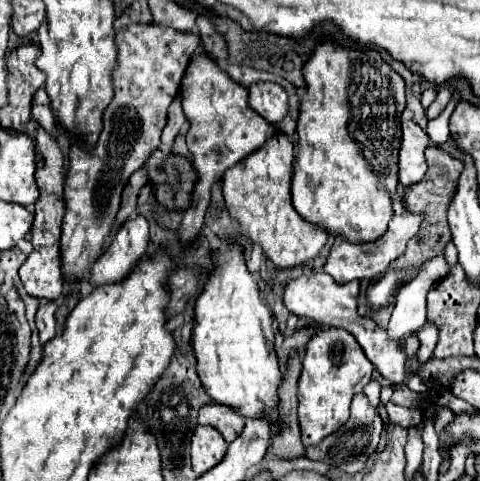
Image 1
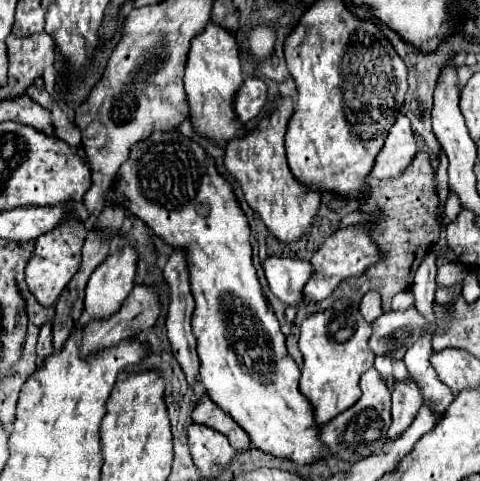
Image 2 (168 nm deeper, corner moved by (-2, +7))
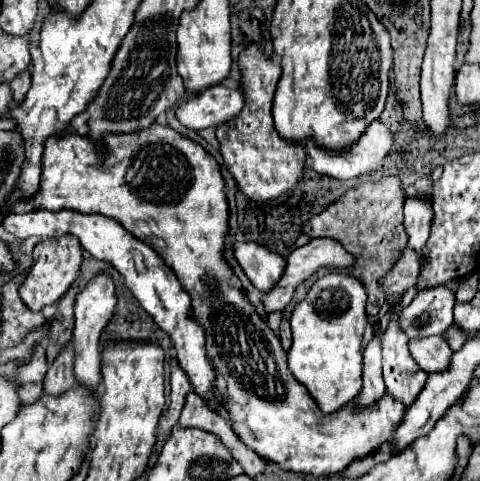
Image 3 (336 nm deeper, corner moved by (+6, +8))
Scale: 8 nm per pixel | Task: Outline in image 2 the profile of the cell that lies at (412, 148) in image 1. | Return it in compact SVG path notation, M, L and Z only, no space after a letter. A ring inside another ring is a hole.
M398 115L396 123L388 131L388 137L380 149L380 155L376 157L376 165L372 167L372 173L368 179L386 179L386 177L398 177L414 159L416 155L416 139L410 129L410 121L404 115Z

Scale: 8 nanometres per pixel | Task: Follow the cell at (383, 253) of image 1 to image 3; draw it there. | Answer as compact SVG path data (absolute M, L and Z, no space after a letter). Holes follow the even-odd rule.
M314 238L314 240L308 242L306 246L296 248L292 254L288 254L284 276L280 278L280 282L276 284L276 288L272 288L272 292L268 292L268 294L262 298L266 312L276 312L276 310L282 312L282 310L290 304L290 300L292 300L292 296L296 294L298 286L300 286L304 280L308 280L314 272L318 272L320 268L348 268L354 260L356 260L356 256L354 256L354 254L348 254L346 248L344 248L340 242L332 240L332 238Z

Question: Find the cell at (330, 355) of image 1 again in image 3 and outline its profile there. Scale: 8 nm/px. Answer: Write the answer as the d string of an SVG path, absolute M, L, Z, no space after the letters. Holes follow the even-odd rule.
M330 272L322 276L308 296L294 308L292 348L288 366L292 376L306 386L324 414L344 408L360 392L362 350L372 340L372 328L366 320L366 290L354 276Z

